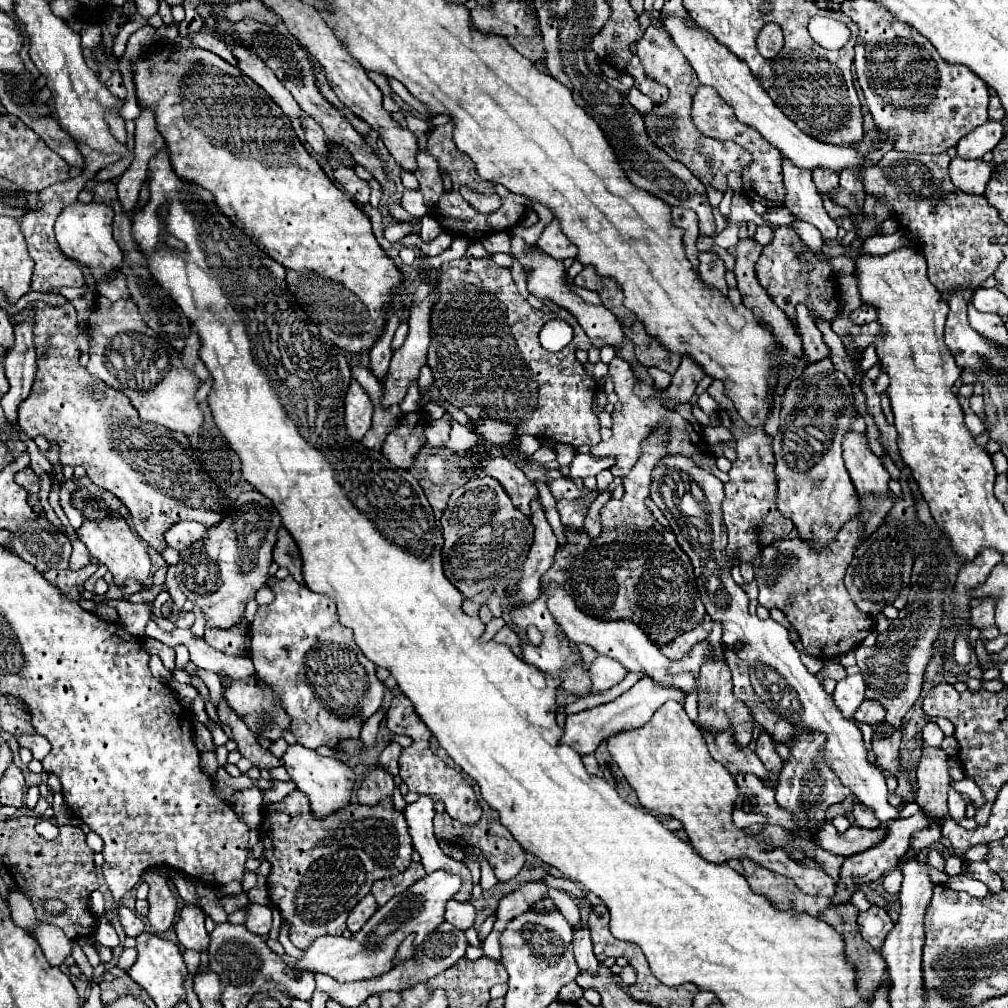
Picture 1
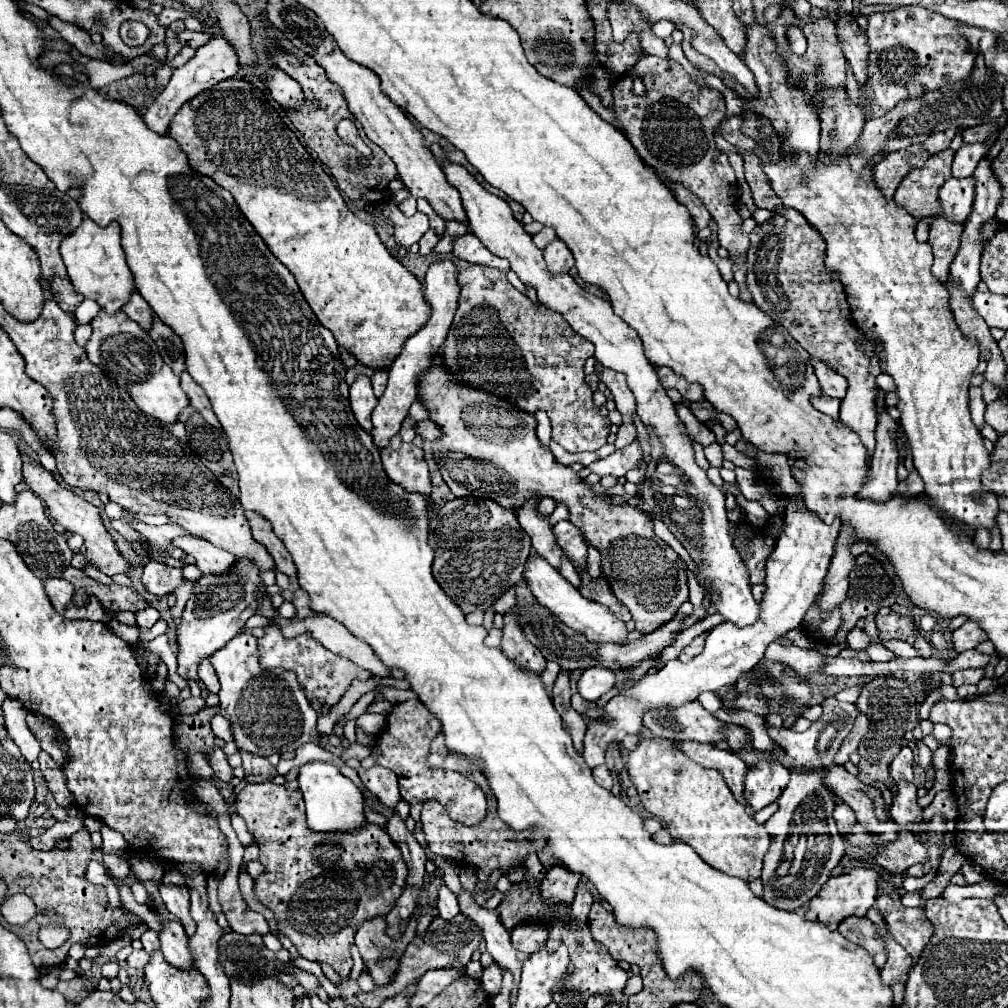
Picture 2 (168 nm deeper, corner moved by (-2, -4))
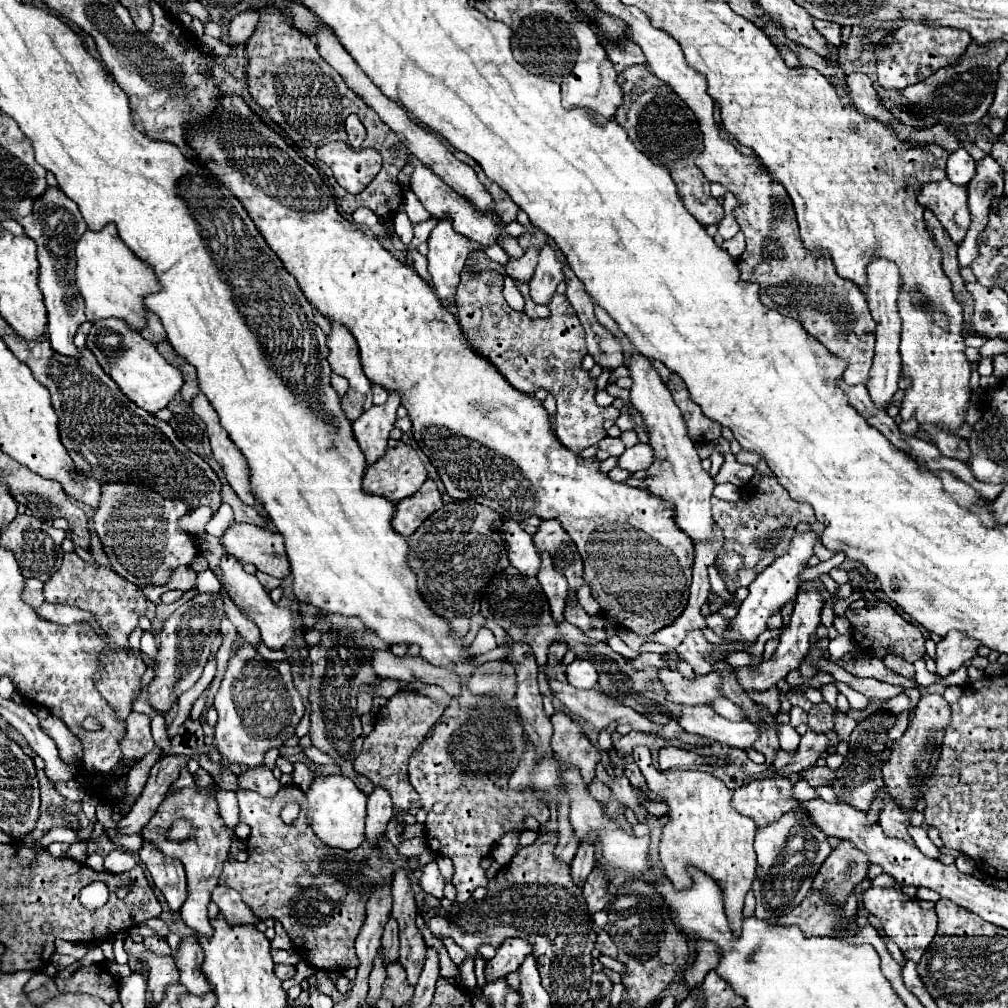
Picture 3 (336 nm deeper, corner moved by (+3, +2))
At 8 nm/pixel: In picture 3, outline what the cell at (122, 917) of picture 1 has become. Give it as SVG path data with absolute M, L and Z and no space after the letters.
M151 936L151 938L145 938L145 948L147 950L151 950L153 954L157 954L157 956L169 956L171 954L171 950L169 950L169 944L165 942L165 938L161 938L161 936Z

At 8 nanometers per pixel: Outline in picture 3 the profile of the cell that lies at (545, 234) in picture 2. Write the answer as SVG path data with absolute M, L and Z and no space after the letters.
M529 248L523 258L517 258L517 260L509 260L507 262L507 274L519 282L519 284L527 284L531 278L533 278L533 272L535 272L535 266L537 266L537 250L535 248Z

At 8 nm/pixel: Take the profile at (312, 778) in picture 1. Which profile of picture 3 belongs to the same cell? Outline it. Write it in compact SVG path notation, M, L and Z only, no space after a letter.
M327 776L315 778L311 790L307 792L309 800L309 824L313 826L317 838L333 848L341 850L355 850L365 840L365 802L367 796L357 790L355 782L345 776Z

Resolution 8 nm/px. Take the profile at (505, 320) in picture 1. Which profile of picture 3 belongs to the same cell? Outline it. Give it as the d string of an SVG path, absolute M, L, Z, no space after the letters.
M477 272L477 274L461 274L461 282L457 286L457 320L459 326L465 334L465 338L469 338L469 342L473 344L473 348L477 352L481 352L481 356L489 358L489 362L493 362L497 366L497 370L507 378L507 382L511 386L515 386L517 390L525 392L525 394L533 394L539 388L549 390L555 400L557 400L557 418L555 418L555 434L559 438L561 444L565 444L569 450L573 452L583 452L585 448L597 444L599 440L603 440L607 436L603 424L605 420L617 420L619 410L613 406L601 408L595 404L595 380L589 376L587 370L581 368L581 360L587 354L587 346L585 346L585 332L583 326L573 310L573 306L569 304L565 294L555 294L549 310L551 316L549 318L529 318L525 312L515 312L513 308L509 308L509 304L503 298L503 276L497 272Z

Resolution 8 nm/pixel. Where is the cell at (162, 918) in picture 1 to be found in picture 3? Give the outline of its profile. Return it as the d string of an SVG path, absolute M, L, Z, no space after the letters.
M195 936L181 942L181 948L175 956L175 962L181 970L181 984L185 984L191 994L205 996L205 994L213 992L207 978L201 972L203 954L201 954L201 946L199 946Z

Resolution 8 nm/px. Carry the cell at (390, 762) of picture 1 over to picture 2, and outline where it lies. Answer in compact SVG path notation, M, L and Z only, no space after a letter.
M350 759L345 763L357 770L360 780L364 782L364 786L366 786L372 794L376 794L382 804L390 804L390 806L396 806L396 804L398 804L398 800L400 800L398 776L396 776L390 768L372 766L372 768L364 770L357 759Z

